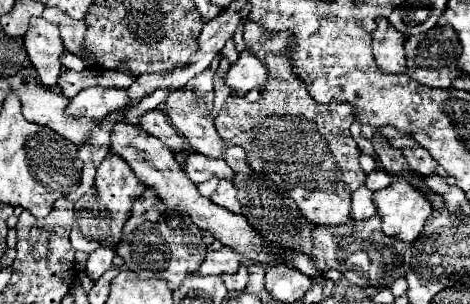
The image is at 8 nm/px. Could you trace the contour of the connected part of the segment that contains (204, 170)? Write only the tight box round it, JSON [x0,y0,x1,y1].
[183,154,235,184]

